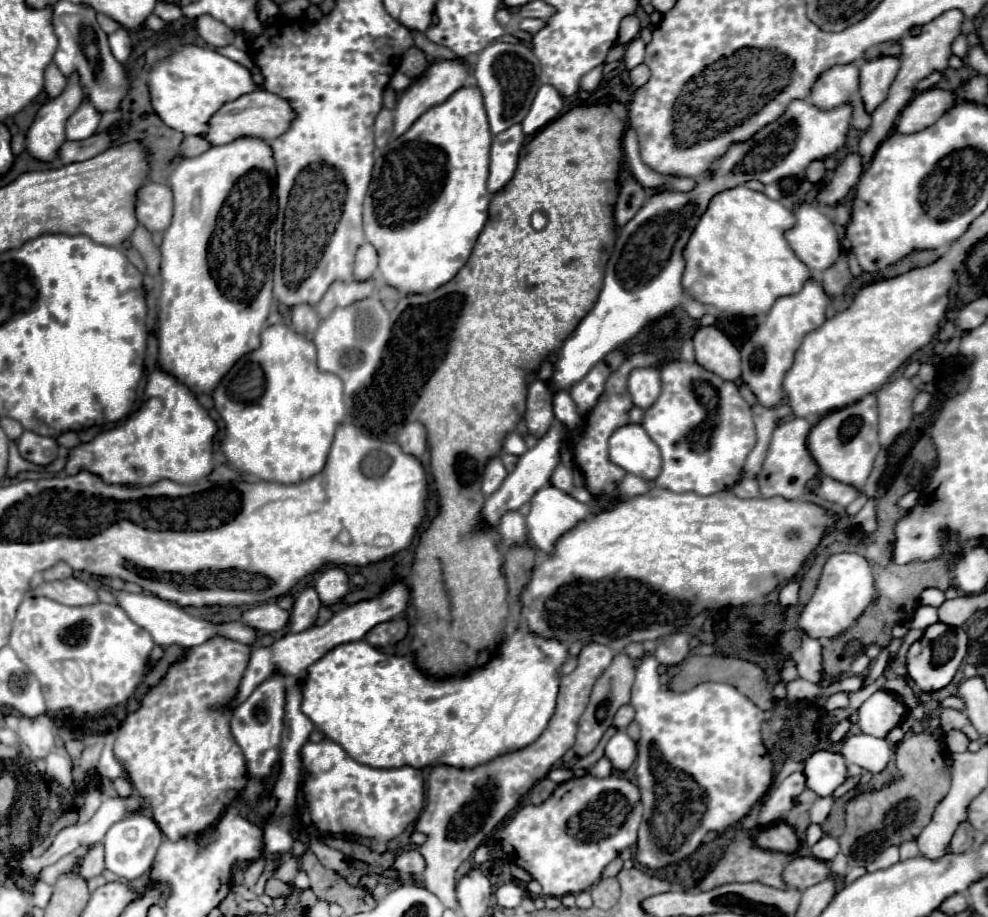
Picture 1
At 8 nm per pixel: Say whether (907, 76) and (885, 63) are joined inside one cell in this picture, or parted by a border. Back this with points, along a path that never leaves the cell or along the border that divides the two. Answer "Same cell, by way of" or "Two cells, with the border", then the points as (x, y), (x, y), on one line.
Two cells, with the border (871, 115), (886, 99), (888, 90), (900, 69), (901, 57)

